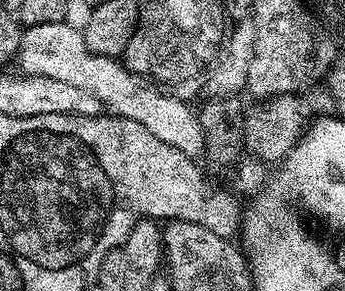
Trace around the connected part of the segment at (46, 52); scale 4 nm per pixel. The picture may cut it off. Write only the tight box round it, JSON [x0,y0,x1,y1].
[16,21,206,159]

